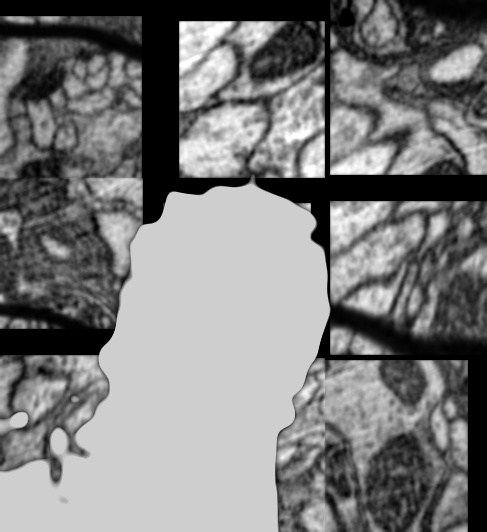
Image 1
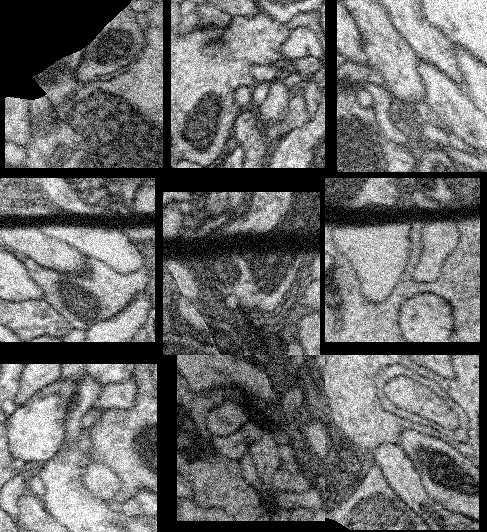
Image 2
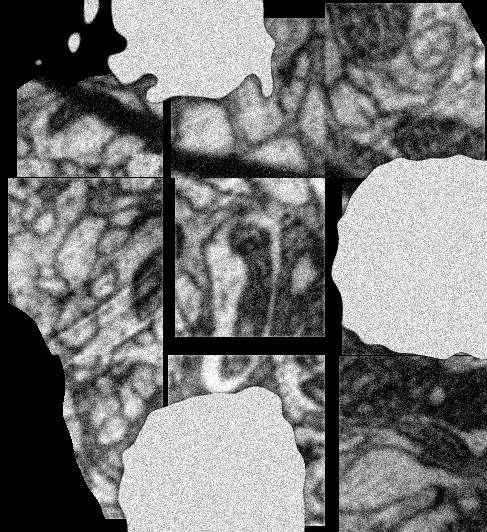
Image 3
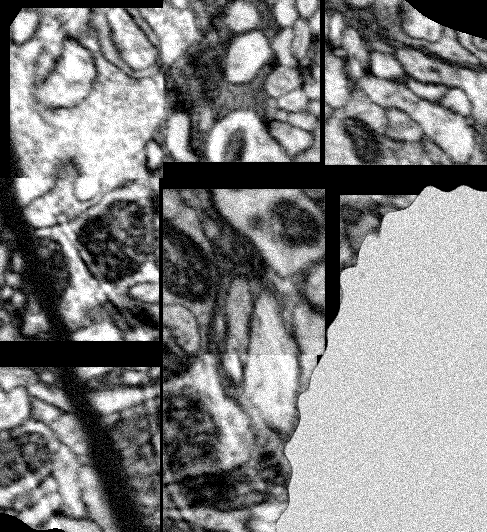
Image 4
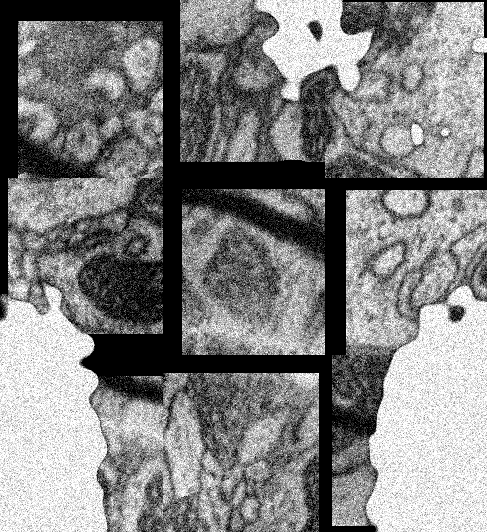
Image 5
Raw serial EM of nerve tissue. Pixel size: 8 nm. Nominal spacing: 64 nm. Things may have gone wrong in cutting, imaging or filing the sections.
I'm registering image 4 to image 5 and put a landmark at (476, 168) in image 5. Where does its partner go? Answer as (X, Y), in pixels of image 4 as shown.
(152, 147)

